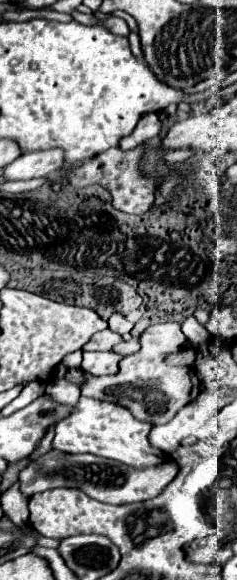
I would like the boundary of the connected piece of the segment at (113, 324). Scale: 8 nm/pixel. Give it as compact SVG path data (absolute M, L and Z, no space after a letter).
M111 314L111 318L109 318L109 328L113 330L113 332L119 332L119 334L129 334L131 332L131 328L133 328L135 324L127 318L127 316L121 316L121 314Z

